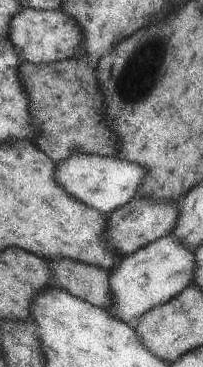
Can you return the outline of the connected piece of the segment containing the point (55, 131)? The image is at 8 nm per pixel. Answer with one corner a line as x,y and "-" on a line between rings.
75,57
48,63
30,63
20,60
16,73
22,90
27,96
31,128
35,130
30,136
31,142
54,163
76,154
116,156
116,137
111,130
105,130
106,127
101,120
104,106
102,93
97,87
95,68
91,69
85,61
76,60

